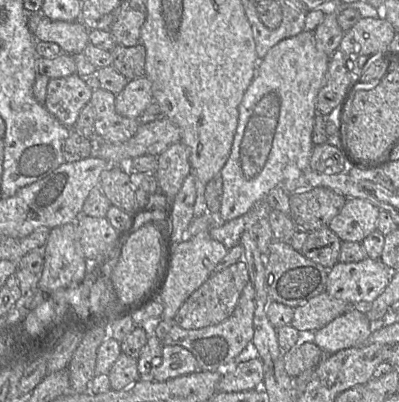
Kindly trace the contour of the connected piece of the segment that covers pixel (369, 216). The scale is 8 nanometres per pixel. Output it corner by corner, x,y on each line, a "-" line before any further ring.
347,198
341,211
330,221
328,228
341,241
361,243
377,230
381,209
367,200

